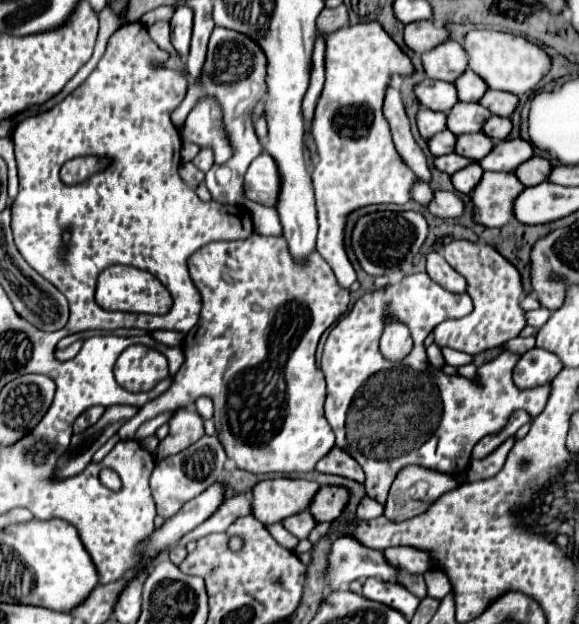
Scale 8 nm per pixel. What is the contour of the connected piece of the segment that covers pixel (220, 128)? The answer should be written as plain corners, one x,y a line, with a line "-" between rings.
201,97
197,101
185,121
181,137
183,141
213,149
215,163
219,165
233,157
233,147
229,145
225,123
221,121
221,105
217,105
215,97

